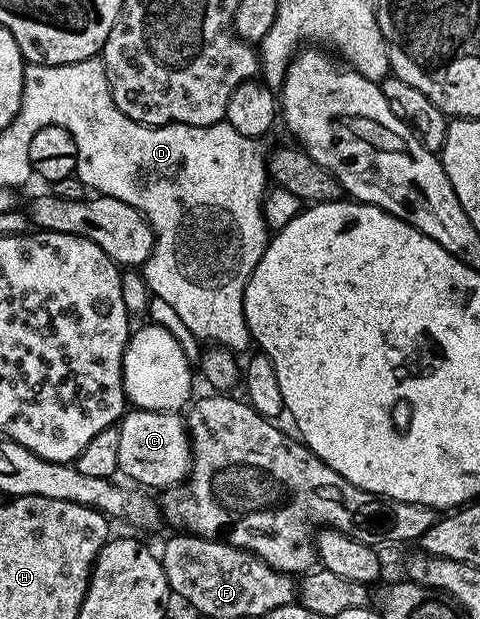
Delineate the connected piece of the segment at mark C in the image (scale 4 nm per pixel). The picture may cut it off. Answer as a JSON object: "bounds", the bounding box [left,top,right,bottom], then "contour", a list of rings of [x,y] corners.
{"bounds":[117,407,191,491],"contour":[[[131,407],[124,412],[118,426],[121,440],[117,463],[119,473],[127,476],[128,482],[151,491],[162,491],[186,482],[191,473],[191,439],[187,422],[178,412],[166,413]]]}

